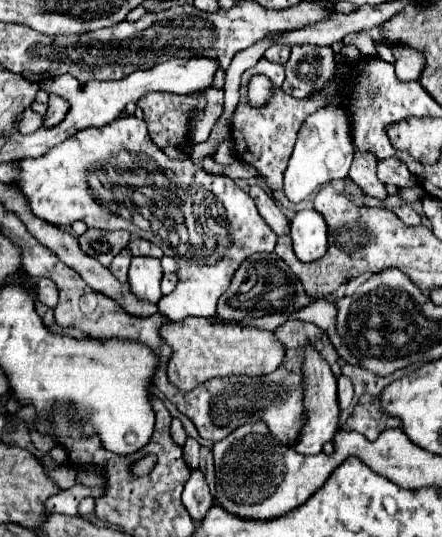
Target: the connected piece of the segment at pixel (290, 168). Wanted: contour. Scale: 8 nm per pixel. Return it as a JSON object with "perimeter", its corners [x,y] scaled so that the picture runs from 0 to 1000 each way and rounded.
{"perimeter":[[[767,186],[740,194],[740,201],[704,212],[672,253],[663,287],[654,294],[645,331],[640,331],[640,358],[649,372],[681,376],[717,350],[744,343],[762,331],[785,331],[790,309],[799,302],[799,272],[794,272],[794,235],[790,235],[790,212],[776,197],[767,197]]]}

